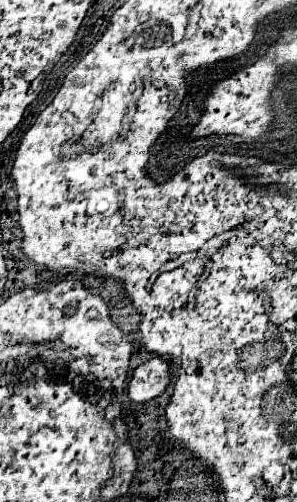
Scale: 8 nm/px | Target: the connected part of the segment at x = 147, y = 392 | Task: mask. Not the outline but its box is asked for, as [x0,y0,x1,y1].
[130,357,170,403]

